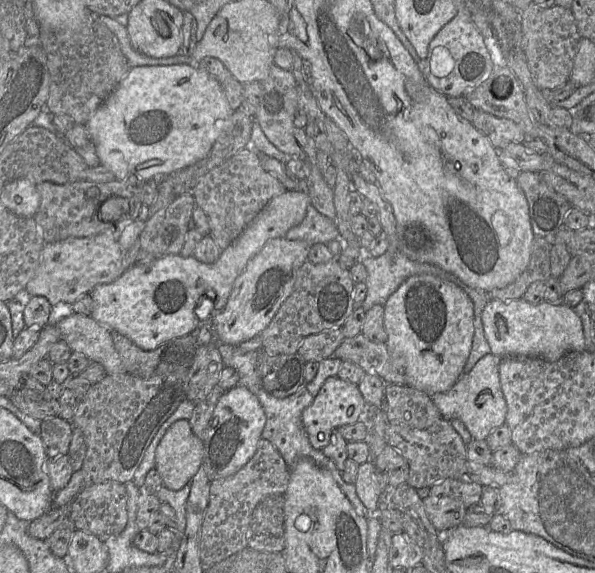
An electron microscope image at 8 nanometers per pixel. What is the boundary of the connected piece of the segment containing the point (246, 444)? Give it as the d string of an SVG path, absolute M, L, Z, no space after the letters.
M235 386L219 399L203 440L202 466L210 481L230 477L245 466L256 452L266 415L258 398L244 386Z

